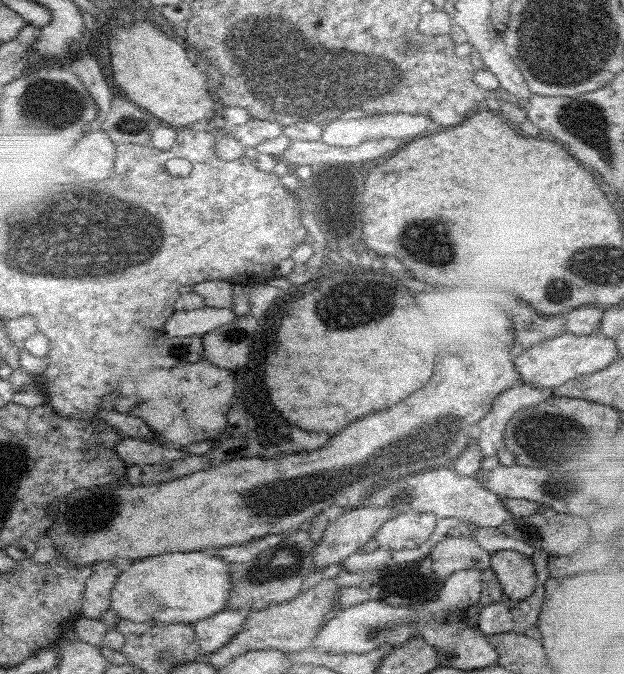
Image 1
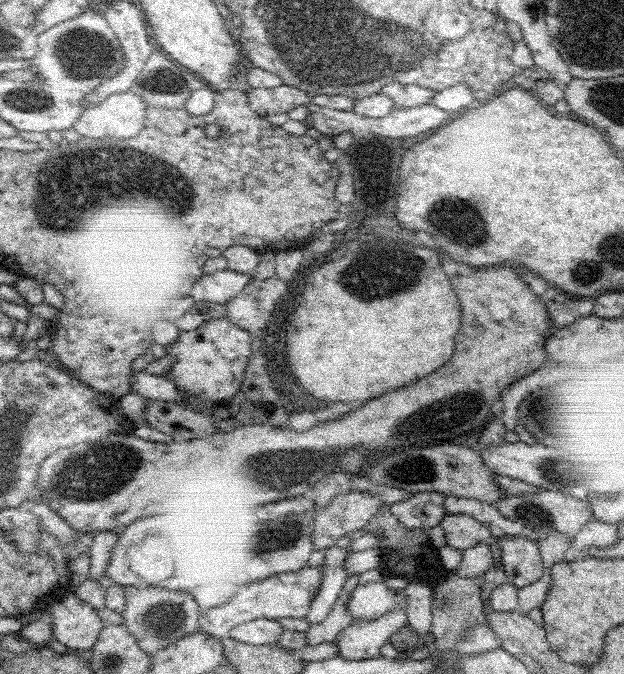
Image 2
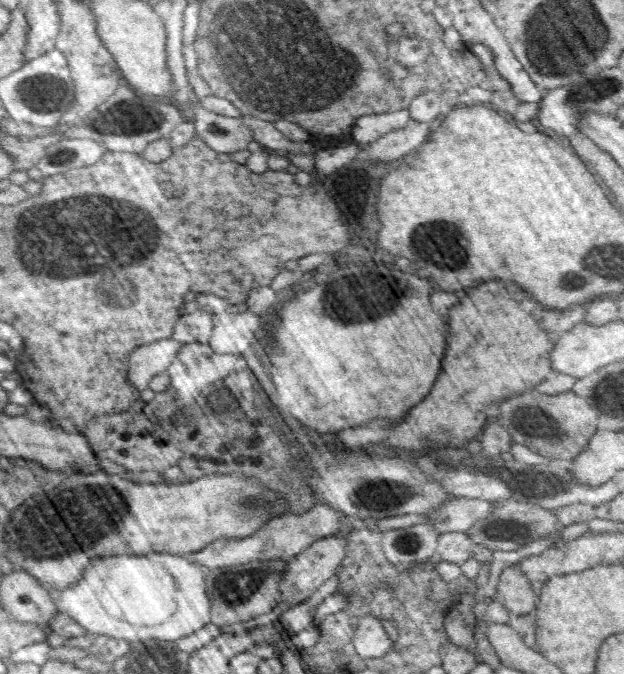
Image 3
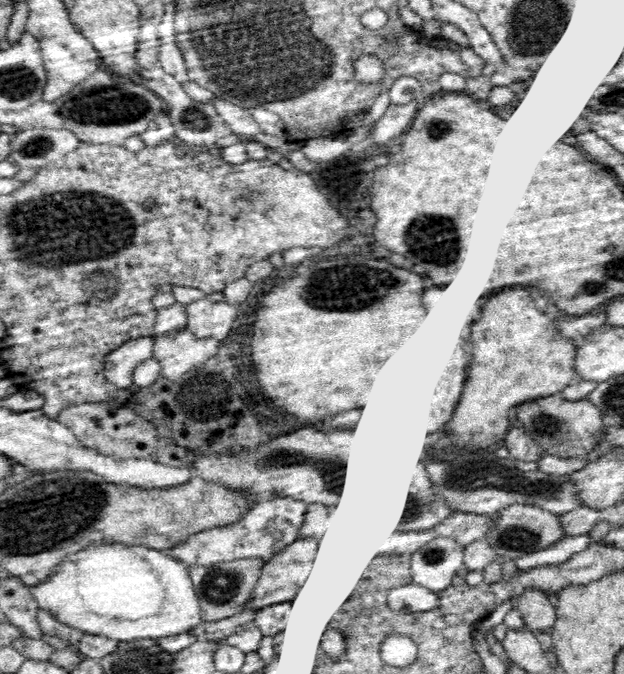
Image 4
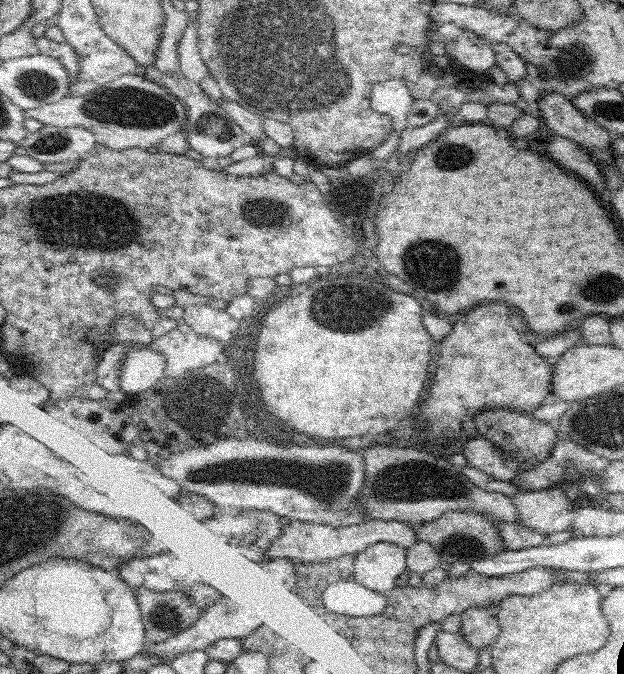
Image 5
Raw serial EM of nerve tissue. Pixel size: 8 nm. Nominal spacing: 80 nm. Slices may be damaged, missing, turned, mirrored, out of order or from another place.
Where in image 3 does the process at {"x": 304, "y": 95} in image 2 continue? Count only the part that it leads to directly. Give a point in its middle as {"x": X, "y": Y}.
{"x": 226, "y": 135}

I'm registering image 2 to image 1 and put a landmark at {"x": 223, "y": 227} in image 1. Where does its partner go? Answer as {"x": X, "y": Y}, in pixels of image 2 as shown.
{"x": 252, "y": 192}

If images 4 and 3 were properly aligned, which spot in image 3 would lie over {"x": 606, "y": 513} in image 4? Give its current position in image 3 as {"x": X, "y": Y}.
{"x": 590, "y": 505}

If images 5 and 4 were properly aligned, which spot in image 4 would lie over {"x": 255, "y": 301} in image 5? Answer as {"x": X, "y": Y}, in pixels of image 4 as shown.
{"x": 249, "y": 287}

